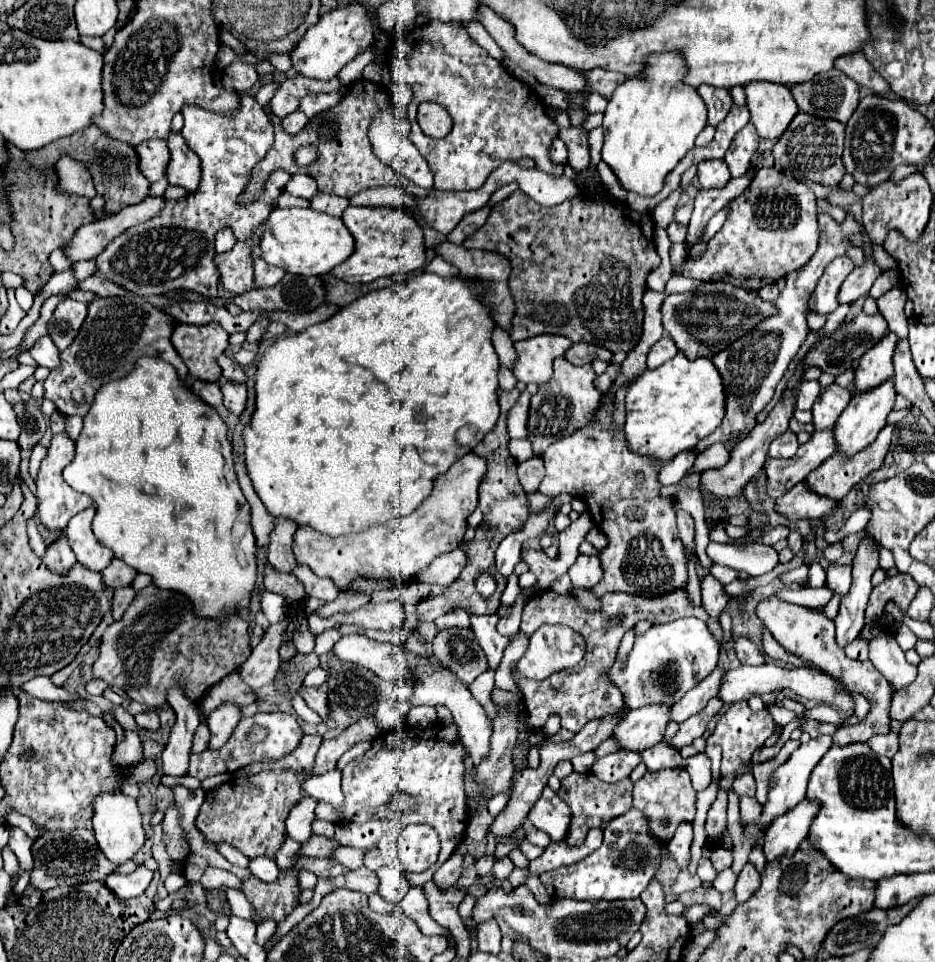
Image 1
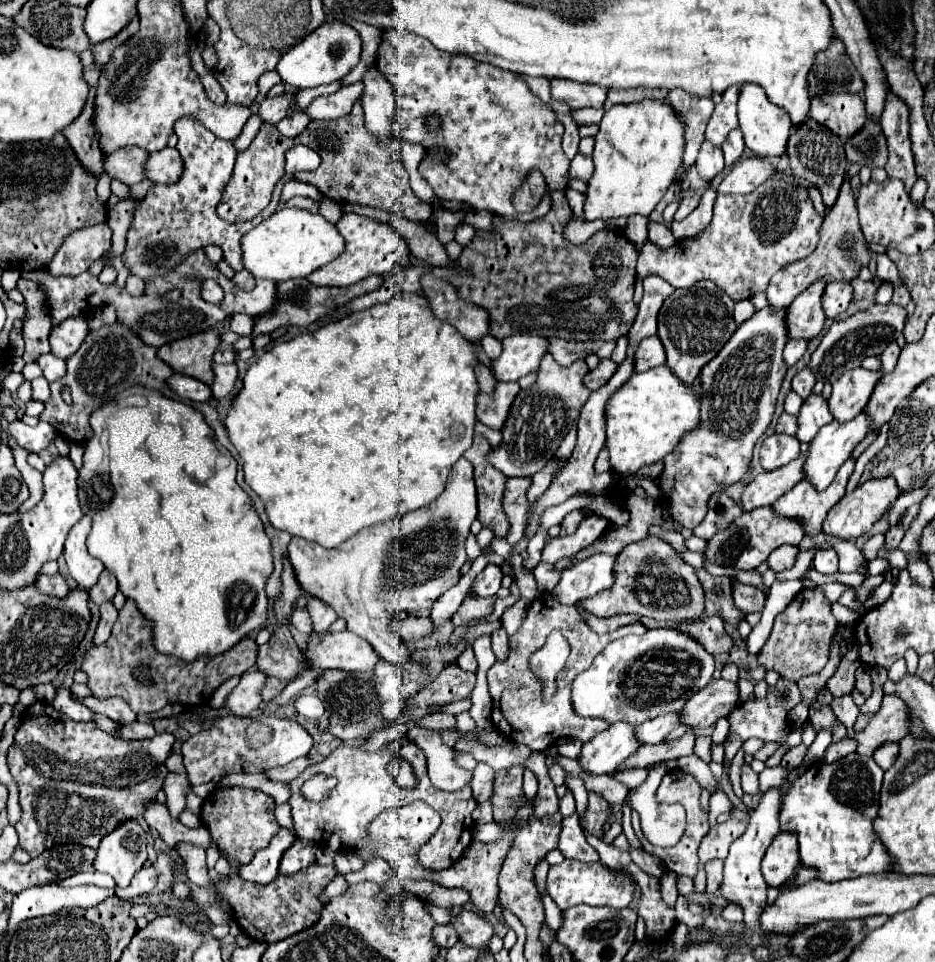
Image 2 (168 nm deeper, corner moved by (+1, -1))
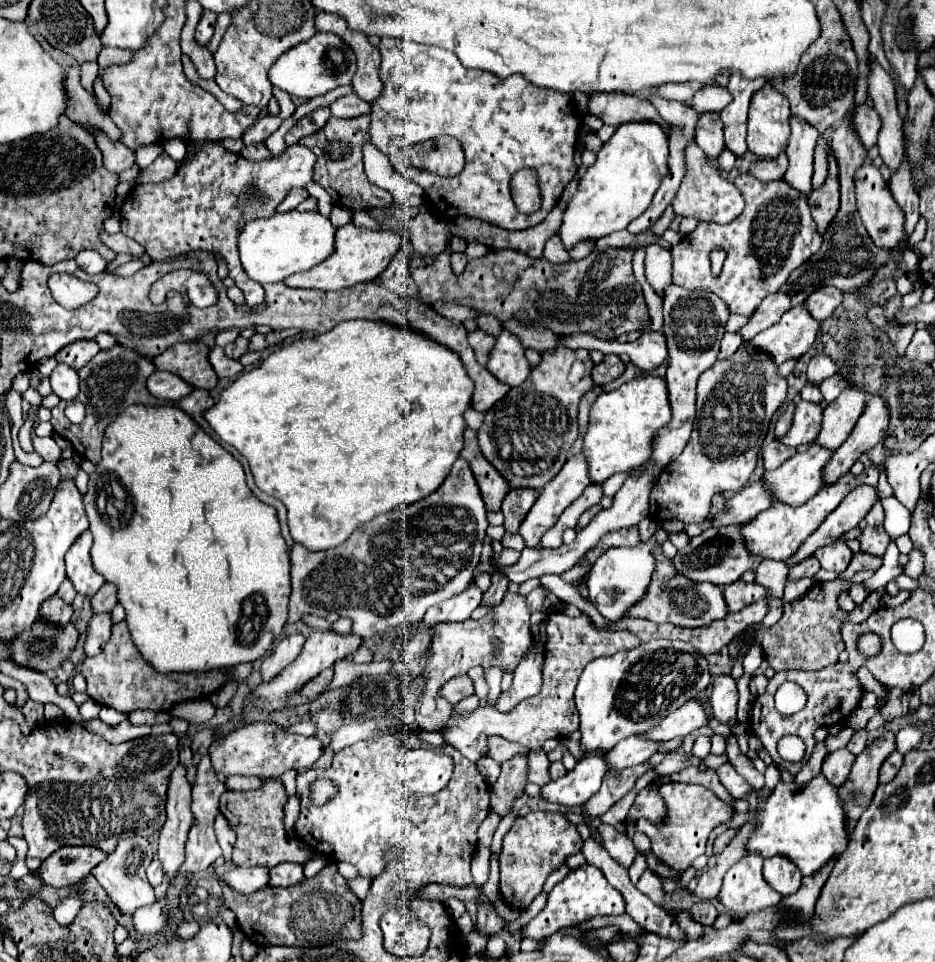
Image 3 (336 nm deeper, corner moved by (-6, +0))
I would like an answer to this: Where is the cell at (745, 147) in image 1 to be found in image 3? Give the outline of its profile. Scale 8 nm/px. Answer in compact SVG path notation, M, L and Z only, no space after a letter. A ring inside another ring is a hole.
M727 126L725 128L725 146L735 154L735 156L743 156L747 152L747 126Z

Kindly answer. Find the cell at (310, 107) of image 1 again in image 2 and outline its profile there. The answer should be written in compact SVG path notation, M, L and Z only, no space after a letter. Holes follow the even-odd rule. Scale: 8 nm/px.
M358 81L354 85L338 89L332 95L318 97L310 103L310 107L306 109L306 115L310 115L312 119L340 119L348 115L348 111L352 111L352 105L362 93L362 87L364 85Z

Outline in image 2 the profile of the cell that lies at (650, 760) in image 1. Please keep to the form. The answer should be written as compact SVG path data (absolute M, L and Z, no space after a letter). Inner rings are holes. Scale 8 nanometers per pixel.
M658 765L648 771L648 779L628 793L626 805L632 811L638 811L642 833L652 845L672 847L684 835L686 811L680 805L660 805L656 799L656 789L668 769L664 765Z

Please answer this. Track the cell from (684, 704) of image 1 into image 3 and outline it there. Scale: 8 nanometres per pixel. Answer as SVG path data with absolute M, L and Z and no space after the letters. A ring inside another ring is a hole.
M633 734L631 738L625 738L623 742L619 742L607 756L609 768L627 768L627 766L635 766L641 762L647 762L655 752L659 752L663 742L651 740L643 734Z

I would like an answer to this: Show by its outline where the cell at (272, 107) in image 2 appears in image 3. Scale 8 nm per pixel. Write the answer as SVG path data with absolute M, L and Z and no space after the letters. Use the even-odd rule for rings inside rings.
M267 114L267 116L263 116L263 118L259 118L245 134L243 134L243 142L245 144L257 144L257 142L265 142L277 128L281 126L281 118L279 116L271 116L271 114Z

